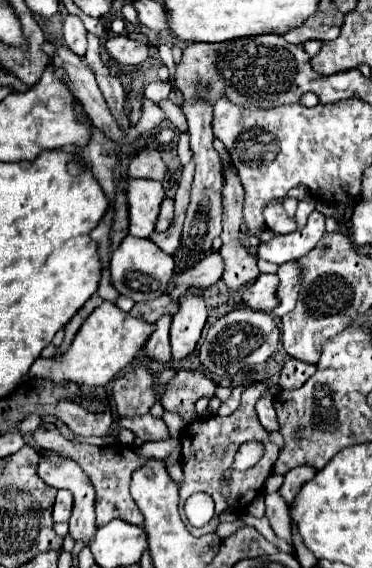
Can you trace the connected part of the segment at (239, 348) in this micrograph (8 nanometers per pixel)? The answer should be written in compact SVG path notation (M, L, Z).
M235 308L223 318L219 318L207 332L201 348L199 348L199 364L201 370L219 384L223 378L233 378L247 366L263 364L279 350L281 330L277 318L267 312L249 310L249 308Z

